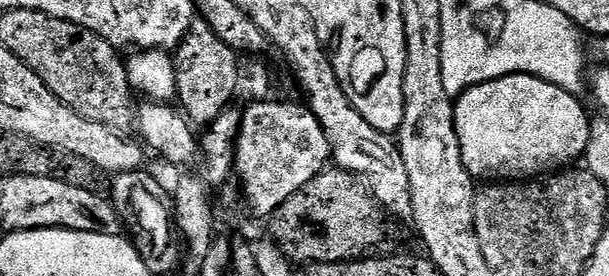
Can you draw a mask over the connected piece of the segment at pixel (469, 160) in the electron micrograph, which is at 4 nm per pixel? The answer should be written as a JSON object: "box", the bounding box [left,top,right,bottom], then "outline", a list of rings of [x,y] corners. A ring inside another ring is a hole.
{"box":[455,74,592,182],"outline":[[[513,74],[485,84],[474,84],[464,97],[455,101],[456,129],[460,135],[464,164],[477,177],[496,176],[500,182],[516,182],[521,178],[543,178],[567,169],[588,151],[592,140],[592,124],[588,112],[580,105],[580,96],[543,80],[540,76]]]}

